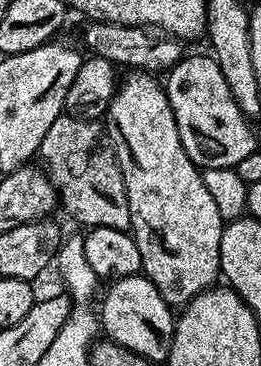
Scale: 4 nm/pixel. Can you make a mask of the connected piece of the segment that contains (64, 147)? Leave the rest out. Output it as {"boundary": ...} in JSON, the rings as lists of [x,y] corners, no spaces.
{"boundary":[[[62,114],[48,129],[38,155],[43,161],[41,164],[46,176],[59,194],[61,206],[65,207],[66,215],[71,220],[88,229],[102,227],[129,230],[131,209],[123,173],[109,130],[103,122]]]}

